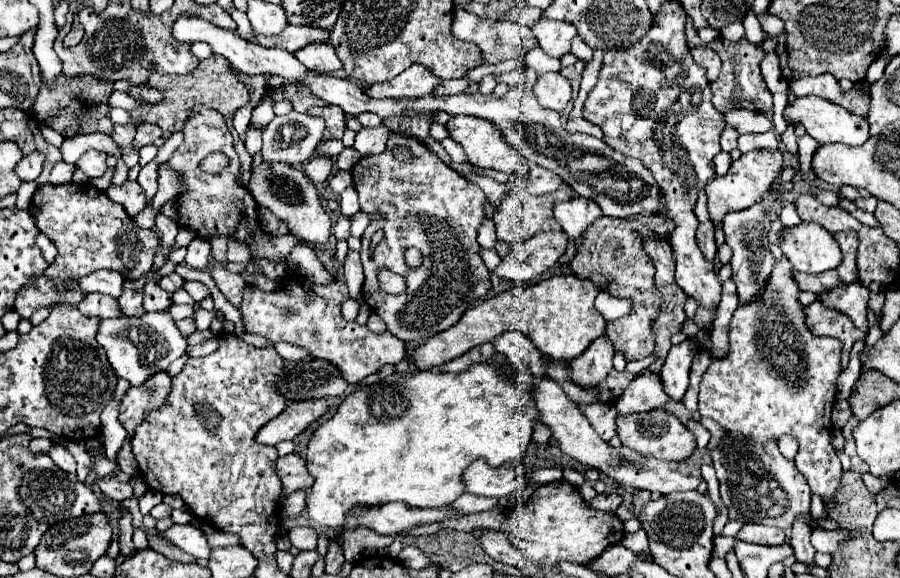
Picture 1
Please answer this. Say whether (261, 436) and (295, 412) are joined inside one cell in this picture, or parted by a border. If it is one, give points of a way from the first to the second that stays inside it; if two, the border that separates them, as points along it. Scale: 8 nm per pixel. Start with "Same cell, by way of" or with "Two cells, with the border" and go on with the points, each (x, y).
Same cell, by way of (280, 431)

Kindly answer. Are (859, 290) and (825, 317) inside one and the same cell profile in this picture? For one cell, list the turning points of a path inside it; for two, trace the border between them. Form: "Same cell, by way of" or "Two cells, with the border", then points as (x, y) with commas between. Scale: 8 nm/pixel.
Two cells, with the border (817, 300), (823, 301), (824, 305), (845, 313), (857, 328), (867, 333)

